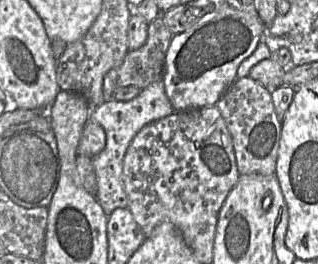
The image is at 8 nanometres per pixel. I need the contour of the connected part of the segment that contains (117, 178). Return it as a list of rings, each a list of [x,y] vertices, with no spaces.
[[[162,79],[141,89],[140,93],[132,100],[108,100],[91,108],[90,117],[104,129],[106,135],[104,149],[95,155],[92,161],[97,178],[95,197],[108,217],[116,208],[128,207],[123,184],[123,160],[132,139],[145,125],[165,118],[174,112],[175,110],[165,93]]]

